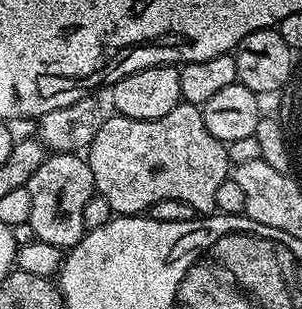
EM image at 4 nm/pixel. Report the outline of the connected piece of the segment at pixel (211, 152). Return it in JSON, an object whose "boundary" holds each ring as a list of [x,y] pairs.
{"boundary":[[[180,102],[165,117],[153,121],[130,119],[118,113],[111,113],[104,118],[97,137],[88,145],[85,158],[93,173],[95,190],[105,201],[109,201],[116,216],[138,215],[146,212],[157,201],[185,201],[197,213],[215,211],[217,189],[221,181],[229,177],[227,149],[209,129],[205,129],[203,112],[196,104]]]}

